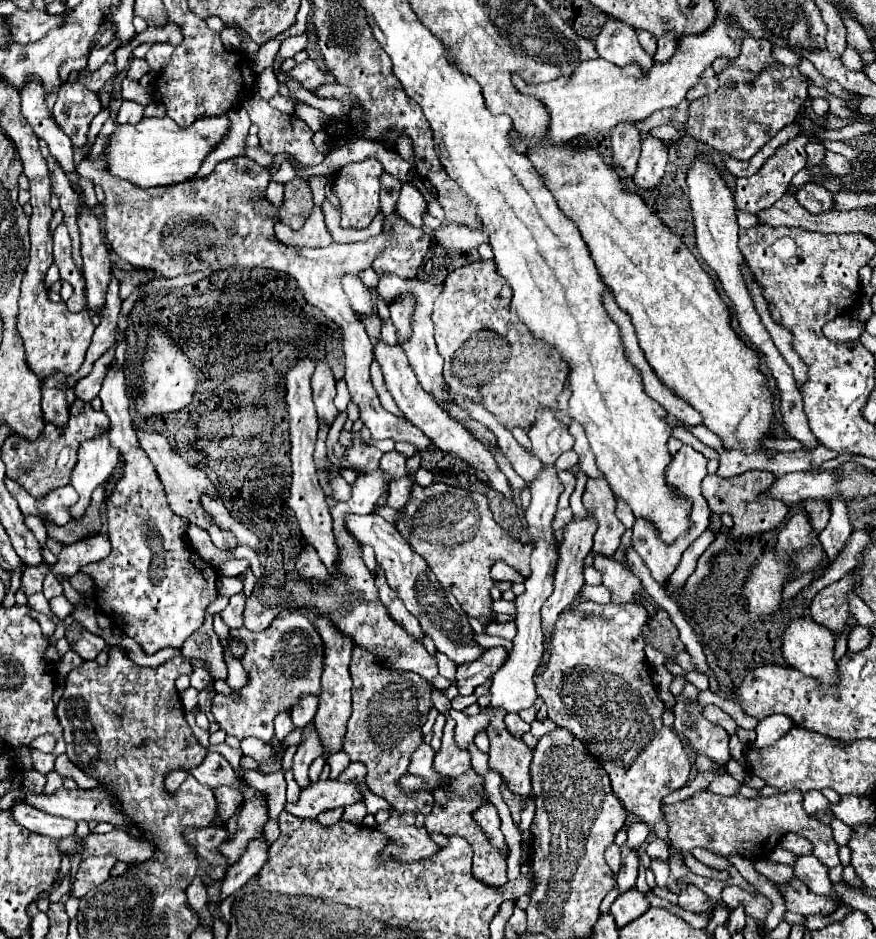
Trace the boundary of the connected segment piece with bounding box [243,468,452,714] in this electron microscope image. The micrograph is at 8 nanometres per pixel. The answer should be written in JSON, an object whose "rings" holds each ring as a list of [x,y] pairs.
{"rings":[[[377,468],[377,472],[371,472],[371,474],[359,476],[357,482],[351,486],[351,490],[353,490],[351,500],[337,502],[333,506],[333,510],[331,510],[333,532],[335,532],[337,544],[341,548],[341,556],[339,556],[337,572],[329,574],[327,584],[319,584],[315,578],[299,580],[299,582],[291,582],[291,580],[279,582],[275,578],[265,578],[265,580],[257,582],[251,596],[247,598],[247,604],[243,610],[243,626],[251,632],[261,632],[271,624],[271,620],[281,610],[287,610],[287,608],[311,608],[317,614],[327,614],[331,618],[331,622],[335,624],[335,628],[339,628],[343,634],[351,636],[353,644],[363,646],[367,650],[375,652],[377,656],[381,656],[383,664],[387,668],[411,670],[411,672],[421,674],[431,686],[433,705],[439,713],[447,714],[452,709],[451,701],[433,686],[433,678],[437,676],[437,660],[425,650],[425,646],[421,642],[415,642],[399,624],[395,624],[389,618],[387,610],[379,604],[375,578],[365,568],[365,564],[361,560],[361,546],[349,536],[349,532],[343,526],[343,518],[347,512],[371,514],[375,508],[375,502],[381,498],[381,494],[385,494],[389,490],[391,480],[393,480],[393,476],[385,474],[383,468]]]}

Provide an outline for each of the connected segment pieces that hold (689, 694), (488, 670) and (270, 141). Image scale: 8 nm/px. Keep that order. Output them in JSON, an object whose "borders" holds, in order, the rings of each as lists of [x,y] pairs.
{"borders":[[[[687,684],[683,692],[675,698],[675,732],[687,738],[689,748],[699,756],[705,754],[709,756],[715,764],[727,764],[731,760],[729,754],[729,736],[727,732],[711,724],[703,718],[701,706],[695,704],[699,690],[693,684]]],[[[497,646],[497,648],[487,648],[479,660],[459,666],[457,668],[459,694],[461,696],[473,694],[473,688],[479,684],[485,684],[497,672],[497,668],[505,664],[505,660],[509,660],[507,648]]],[[[253,94],[249,96],[245,102],[243,102],[243,108],[249,112],[249,118],[253,124],[259,126],[259,146],[269,152],[269,154],[293,154],[301,164],[307,164],[307,166],[317,166],[319,162],[325,160],[323,154],[319,154],[311,142],[313,138],[313,130],[301,120],[297,118],[295,114],[287,116],[275,108],[269,106],[267,100],[263,100],[259,94]]]]}

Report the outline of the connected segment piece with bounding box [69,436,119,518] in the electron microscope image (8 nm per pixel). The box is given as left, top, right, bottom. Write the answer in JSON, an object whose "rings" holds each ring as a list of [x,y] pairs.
{"rings":[[[107,436],[93,438],[81,444],[81,448],[77,450],[77,464],[71,468],[71,476],[69,476],[69,484],[79,494],[77,504],[71,506],[73,518],[85,514],[93,490],[111,476],[117,458],[119,458],[119,450],[111,448]]]}

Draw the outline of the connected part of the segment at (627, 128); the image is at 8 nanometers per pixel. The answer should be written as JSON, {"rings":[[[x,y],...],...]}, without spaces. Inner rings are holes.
{"rings":[[[635,122],[617,124],[611,130],[611,148],[613,148],[613,162],[625,168],[627,176],[633,176],[641,152],[641,132],[637,124]]]}

